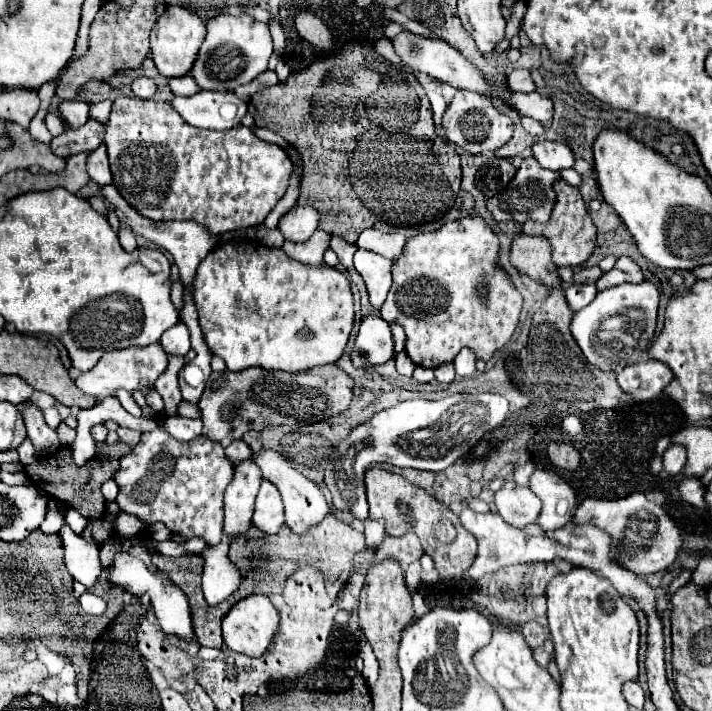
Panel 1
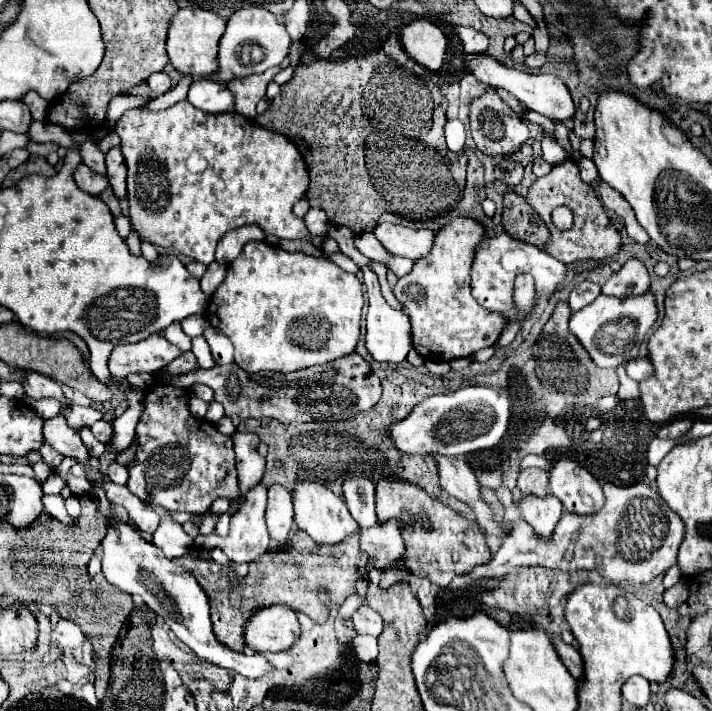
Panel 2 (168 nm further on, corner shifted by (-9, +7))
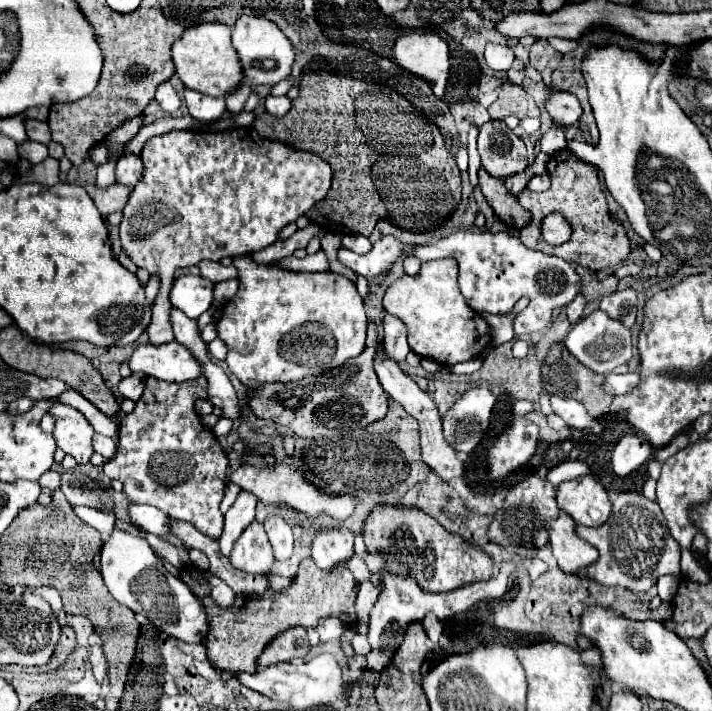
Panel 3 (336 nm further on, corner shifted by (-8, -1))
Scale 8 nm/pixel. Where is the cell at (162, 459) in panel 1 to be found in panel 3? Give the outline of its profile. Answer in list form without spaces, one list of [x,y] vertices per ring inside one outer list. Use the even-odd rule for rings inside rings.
[[[202,376],[198,380],[188,380],[182,384],[170,384],[164,380],[148,378],[144,394],[136,402],[134,412],[122,416],[120,420],[118,450],[116,456],[104,464],[104,474],[124,484],[124,492],[130,502],[156,506],[172,520],[186,520],[194,524],[202,534],[218,538],[224,524],[218,506],[224,498],[226,468],[230,462],[226,450],[220,446],[218,438],[214,438],[212,430],[200,424],[200,416],[194,410],[194,402],[198,398],[206,398],[206,378]]]

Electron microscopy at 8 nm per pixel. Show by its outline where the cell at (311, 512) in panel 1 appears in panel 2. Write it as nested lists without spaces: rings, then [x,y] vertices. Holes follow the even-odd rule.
[[[297,482],[295,488],[294,513],[295,522],[299,526],[299,530],[307,532],[317,544],[321,546],[333,546],[343,542],[345,538],[349,538],[351,534],[355,534],[359,530],[359,526],[355,524],[353,516],[349,514],[345,502],[341,498],[337,498],[327,486],[323,484],[313,484],[313,482]]]

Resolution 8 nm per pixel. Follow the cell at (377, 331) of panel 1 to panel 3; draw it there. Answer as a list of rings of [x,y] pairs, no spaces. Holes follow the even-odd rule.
[[[388,312],[382,314],[382,326],[384,326],[384,338],[382,338],[382,352],[388,360],[396,360],[398,364],[404,362],[406,354],[410,352],[406,342],[406,326],[396,316],[390,316]]]

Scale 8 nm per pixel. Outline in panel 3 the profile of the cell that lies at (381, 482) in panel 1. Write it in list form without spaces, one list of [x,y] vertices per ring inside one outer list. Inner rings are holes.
[[[376,504],[364,524],[364,542],[370,550],[384,550],[388,554],[388,566],[398,574],[408,574],[416,578],[424,592],[450,592],[476,580],[488,580],[494,574],[494,560],[486,552],[482,552],[468,540],[462,540],[462,536],[446,532],[446,528],[438,524],[438,520],[426,516],[426,512],[422,512],[420,508],[406,508],[402,504]]]

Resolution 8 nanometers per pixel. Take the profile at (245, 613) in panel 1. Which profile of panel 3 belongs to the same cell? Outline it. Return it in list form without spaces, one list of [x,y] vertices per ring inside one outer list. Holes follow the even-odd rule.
[[[288,628],[286,632],[280,632],[258,658],[258,666],[272,666],[276,662],[286,662],[290,658],[300,658],[308,652],[308,638],[304,628]]]

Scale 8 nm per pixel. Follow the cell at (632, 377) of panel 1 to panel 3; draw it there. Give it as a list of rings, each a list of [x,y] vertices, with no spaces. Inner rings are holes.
[[[628,372],[628,374],[610,374],[606,376],[604,388],[610,394],[628,394],[640,384],[640,374],[638,372]]]

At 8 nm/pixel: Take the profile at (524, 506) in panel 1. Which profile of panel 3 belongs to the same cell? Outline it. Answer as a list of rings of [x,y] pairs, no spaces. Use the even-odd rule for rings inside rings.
[[[564,512],[556,520],[546,520],[548,540],[558,566],[566,574],[580,574],[588,564],[596,562],[598,550],[574,534],[574,520]]]

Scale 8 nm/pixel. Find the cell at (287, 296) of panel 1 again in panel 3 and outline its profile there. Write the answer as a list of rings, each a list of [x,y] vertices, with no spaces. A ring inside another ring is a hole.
[[[236,256],[234,258],[234,266],[238,268],[238,292],[232,300],[226,302],[226,306],[222,308],[222,314],[216,322],[218,328],[218,338],[224,340],[224,344],[228,346],[228,356],[226,356],[226,364],[230,368],[230,372],[246,386],[246,388],[258,388],[266,382],[294,382],[294,380],[302,380],[308,374],[320,374],[326,370],[332,370],[340,364],[344,364],[348,358],[358,356],[364,350],[364,340],[366,340],[366,328],[368,328],[368,320],[366,320],[366,312],[364,312],[364,302],[362,296],[358,294],[356,286],[352,280],[348,280],[346,276],[334,274],[334,272],[292,272],[280,266],[270,266],[270,264],[256,264],[252,260],[252,256]]]

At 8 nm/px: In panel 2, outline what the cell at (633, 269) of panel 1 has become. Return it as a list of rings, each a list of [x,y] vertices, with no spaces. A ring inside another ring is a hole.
[[[627,260],[625,266],[611,276],[611,280],[601,288],[605,296],[627,298],[645,294],[649,288],[649,274],[641,260]]]

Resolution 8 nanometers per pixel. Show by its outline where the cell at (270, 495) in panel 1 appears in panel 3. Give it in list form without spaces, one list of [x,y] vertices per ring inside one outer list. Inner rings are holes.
[[[268,516],[264,520],[264,528],[274,548],[274,558],[288,560],[292,555],[292,542],[294,542],[292,528],[280,516]]]

